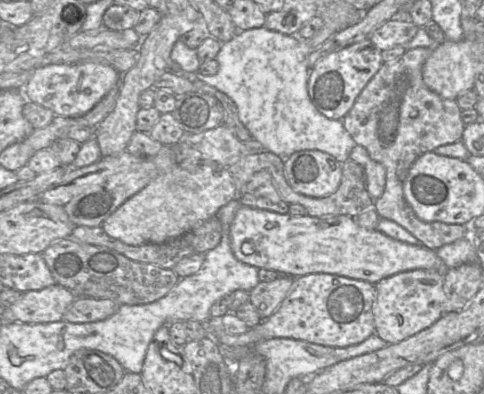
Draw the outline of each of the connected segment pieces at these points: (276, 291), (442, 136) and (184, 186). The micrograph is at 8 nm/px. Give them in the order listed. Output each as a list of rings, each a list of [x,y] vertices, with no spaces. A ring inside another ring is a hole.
[[[280,275],[269,282],[260,282],[249,291],[249,302],[255,307],[262,321],[271,316],[285,299],[293,277]]]
[[[416,47],[406,50],[394,61],[383,63],[342,122],[356,144],[364,147],[369,156],[386,169],[384,193],[373,205],[378,215],[398,223],[417,238],[422,246],[435,251],[466,238],[468,231],[461,224],[420,220],[404,198],[403,185],[413,163],[421,155],[440,146],[462,141],[465,129],[461,119],[462,110],[456,101],[440,97],[424,82],[422,68],[431,52],[431,48]]]
[[[203,162],[193,171],[174,165],[127,199],[101,224],[105,233],[128,245],[164,243],[195,229],[216,216],[218,210],[238,199],[238,190],[228,167]]]

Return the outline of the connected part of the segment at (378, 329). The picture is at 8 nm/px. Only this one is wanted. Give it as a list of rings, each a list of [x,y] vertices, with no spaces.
[[[417,269],[397,273],[380,280],[375,284],[376,302],[373,311],[375,326],[374,334],[388,343],[388,345],[395,344],[434,324],[443,316],[444,276],[445,273],[440,273],[435,270]]]

